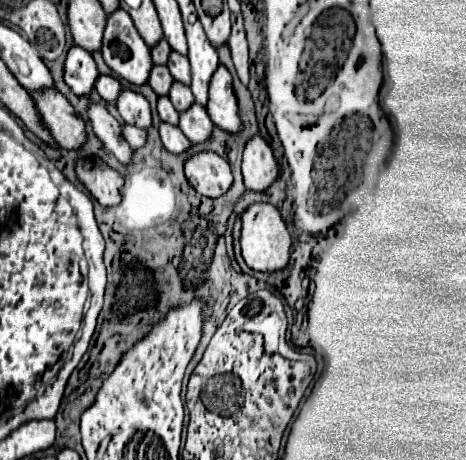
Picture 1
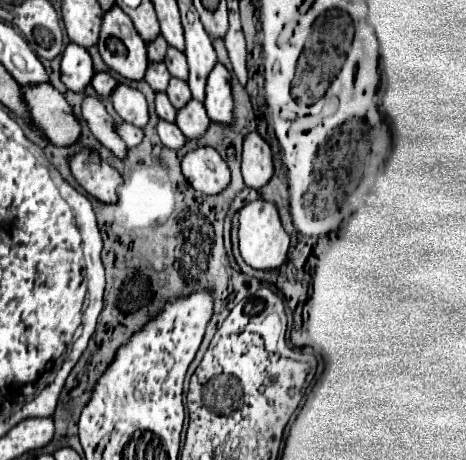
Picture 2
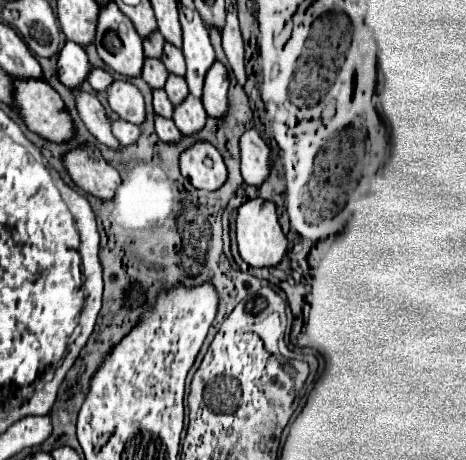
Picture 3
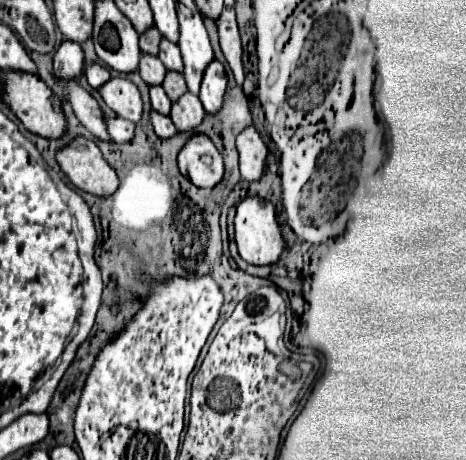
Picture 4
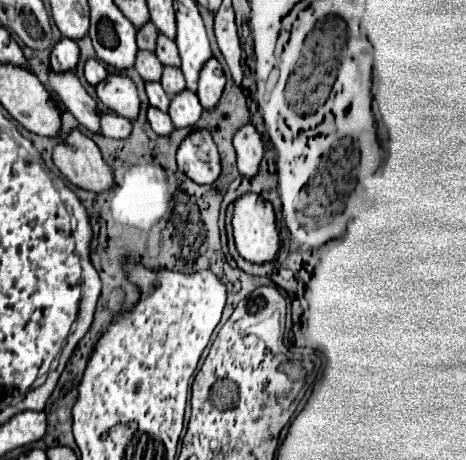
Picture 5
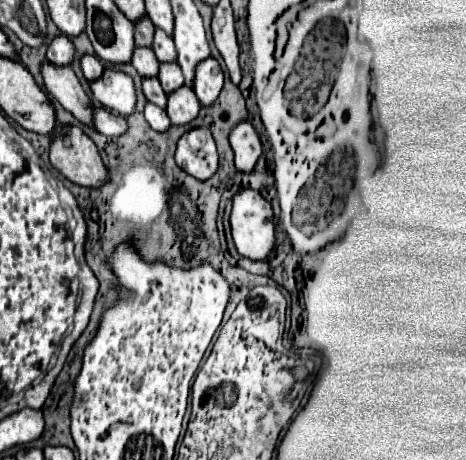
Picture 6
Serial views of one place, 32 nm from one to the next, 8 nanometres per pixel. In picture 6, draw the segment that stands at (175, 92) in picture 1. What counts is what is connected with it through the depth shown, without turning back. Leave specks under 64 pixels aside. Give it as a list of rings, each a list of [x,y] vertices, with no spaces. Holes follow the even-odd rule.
[[[160,62],[158,80],[160,80],[160,84],[162,84],[162,88],[166,92],[172,92],[172,90],[176,90],[176,88],[180,88],[184,84],[184,76],[182,76],[178,64],[162,64]]]

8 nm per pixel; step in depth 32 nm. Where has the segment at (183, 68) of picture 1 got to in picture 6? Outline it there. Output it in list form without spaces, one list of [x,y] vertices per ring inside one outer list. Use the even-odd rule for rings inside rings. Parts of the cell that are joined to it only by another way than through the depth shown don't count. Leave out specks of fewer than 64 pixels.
[[[154,28],[154,40],[152,40],[152,50],[160,62],[176,62],[176,48],[172,38],[160,30]]]

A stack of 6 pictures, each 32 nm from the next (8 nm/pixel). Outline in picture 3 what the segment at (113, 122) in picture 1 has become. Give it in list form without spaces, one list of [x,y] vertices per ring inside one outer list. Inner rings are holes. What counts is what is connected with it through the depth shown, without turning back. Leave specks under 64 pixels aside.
[[[74,88],[72,94],[74,94],[74,106],[76,106],[78,116],[82,118],[86,128],[96,136],[96,140],[110,148],[118,148],[120,144],[110,132],[110,118],[106,116],[104,106],[98,102],[98,98],[94,98],[92,94],[80,88]]]

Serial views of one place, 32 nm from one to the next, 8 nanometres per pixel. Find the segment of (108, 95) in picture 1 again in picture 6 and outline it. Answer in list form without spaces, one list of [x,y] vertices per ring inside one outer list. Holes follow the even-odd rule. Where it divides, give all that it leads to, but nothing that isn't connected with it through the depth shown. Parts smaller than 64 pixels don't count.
[[[82,54],[80,56],[80,68],[84,72],[84,76],[88,80],[96,80],[102,76],[102,64],[96,56],[90,56],[90,54]]]

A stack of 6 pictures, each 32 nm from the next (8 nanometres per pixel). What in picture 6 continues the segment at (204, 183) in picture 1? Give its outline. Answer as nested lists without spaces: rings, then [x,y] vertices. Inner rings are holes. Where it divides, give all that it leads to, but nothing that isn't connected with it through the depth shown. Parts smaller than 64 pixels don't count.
[[[192,128],[176,144],[176,164],[198,180],[208,180],[218,170],[216,144],[208,128]]]

